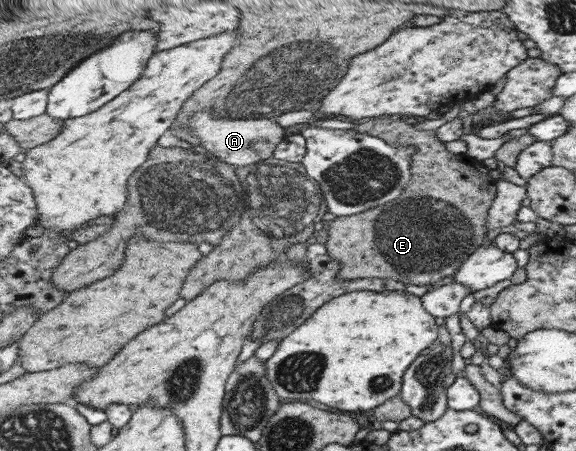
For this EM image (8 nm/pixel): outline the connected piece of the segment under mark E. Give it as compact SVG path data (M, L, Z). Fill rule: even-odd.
M370 118L367 123L358 123L355 125L353 130L358 132L366 132L369 135L377 136L380 139L385 139L387 143L393 146L401 147L416 147L416 155L412 159L412 179L410 183L406 185L406 190L402 193L401 198L394 199L393 202L386 203L384 205L375 207L373 210L364 211L364 213L348 216L348 217L336 217L329 223L328 239L325 243L327 247L328 255L331 259L334 259L337 263L342 265L341 273L339 278L344 279L368 279L368 278L380 278L380 279L398 279L398 281L404 281L408 285L428 285L436 283L444 279L444 277L452 277L458 273L460 266L462 266L478 249L480 246L485 245L486 231L488 230L488 214L492 209L492 204L497 197L497 183L500 181L500 172L498 169L489 169L484 167L480 161L474 161L471 158L470 161L464 161L464 155L454 155L452 151L446 149L446 143L440 141L440 137L435 135L435 131L420 131L416 129L414 125L406 123L403 120L392 120L392 119L378 119Z

